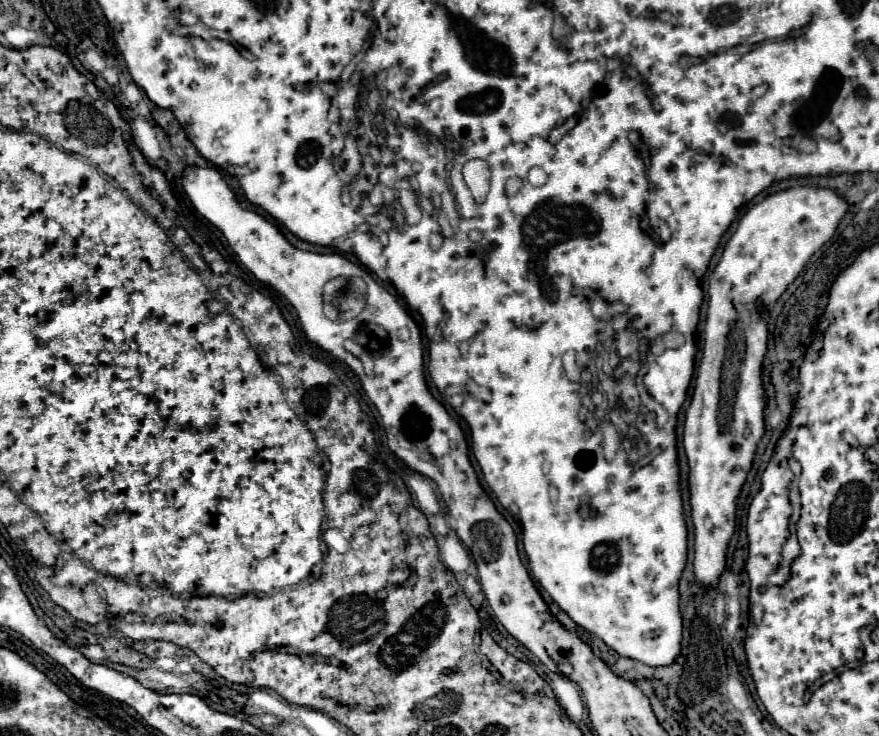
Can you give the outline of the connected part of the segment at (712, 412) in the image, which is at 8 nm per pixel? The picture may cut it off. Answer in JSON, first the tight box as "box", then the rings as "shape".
{"box":[684,188,848,586],"shape":[[[790,188],[766,196],[752,206],[738,222],[736,232],[728,240],[722,260],[710,274],[708,316],[704,327],[702,362],[696,374],[696,386],[684,422],[684,450],[690,466],[690,506],[694,522],[694,574],[704,586],[716,586],[718,576],[726,566],[728,540],[736,526],[736,498],[746,482],[756,444],[764,434],[764,388],[762,388],[762,358],[766,354],[766,318],[758,314],[760,304],[772,306],[790,282],[800,274],[810,256],[832,238],[838,222],[846,214],[848,204],[826,188]]]}

